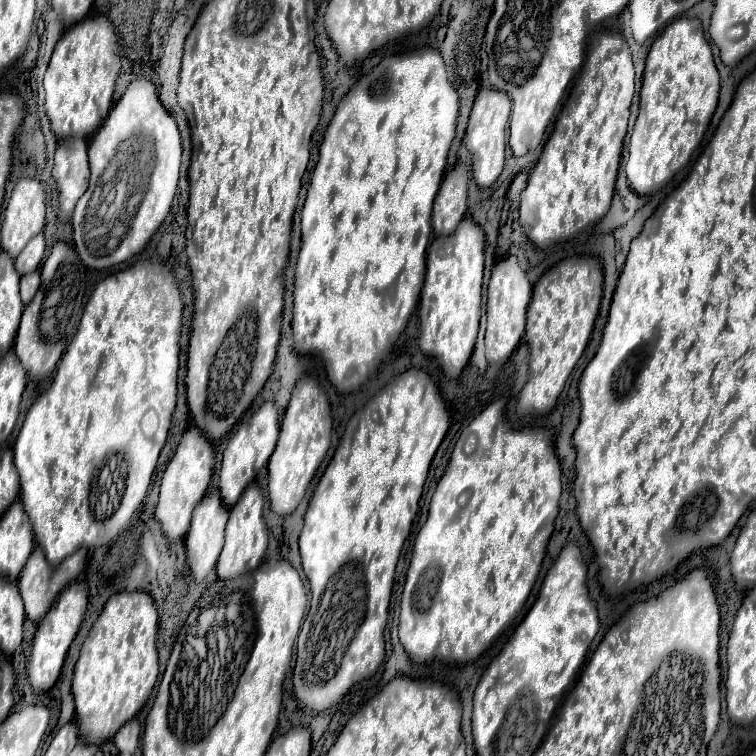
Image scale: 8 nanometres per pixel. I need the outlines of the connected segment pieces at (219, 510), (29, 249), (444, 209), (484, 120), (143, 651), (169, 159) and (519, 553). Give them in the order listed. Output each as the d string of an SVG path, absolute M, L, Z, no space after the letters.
M209 492L193 512L191 528L185 538L185 550L187 566L199 584L217 564L223 548L227 518L229 508L221 502L217 492Z
M37 234L33 240L29 240L25 250L15 258L17 272L29 274L29 272L37 270L41 266L43 256L45 256L45 238L43 238L43 234Z
M455 166L443 180L433 206L435 236L449 236L463 220L467 210L467 174L463 166Z
M481 88L471 116L469 116L469 126L463 138L465 148L471 154L471 166L473 166L473 178L477 182L479 188L489 188L491 184L495 184L495 180L499 178L503 164L505 164L505 126L509 120L509 112L511 112L511 100L507 96L507 92L501 90L485 90Z
M117 592L113 594L99 618L95 620L85 644L81 646L79 660L75 664L73 674L73 696L75 696L75 712L77 712L77 728L81 740L89 744L103 744L105 740L113 738L117 730L131 720L143 704L149 700L153 686L159 676L159 662L157 662L157 608L153 598L147 592Z
M133 80L113 106L109 118L91 138L89 166L89 188L73 212L73 240L85 266L105 270L145 250L169 214L177 190L181 134L173 116L157 100L157 92L149 80Z
M499 400L488 405L459 436L455 450L451 454L449 466L443 474L443 478L437 484L437 490L433 494L431 506L429 506L429 516L425 526L419 530L415 544L413 544L413 554L411 554L411 564L407 570L407 580L405 580L405 590L401 598L401 620L399 620L399 640L405 646L405 652L409 654L411 662L423 664L427 660L453 660L455 664L465 664L477 660L489 646L491 642L513 624L517 614L521 612L537 576L541 570L541 562L545 558L547 542L553 532L553 522L559 512L559 498L561 498L561 464L555 456L553 450L553 430L551 428L523 428L515 430L511 424L505 420L504 402Z

